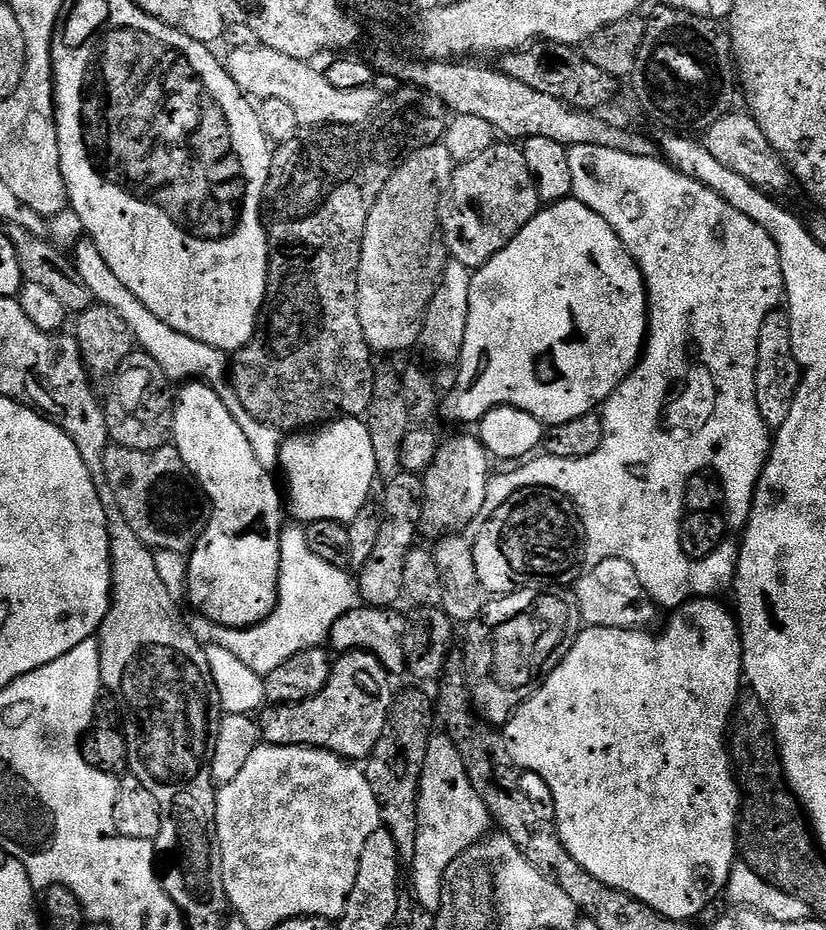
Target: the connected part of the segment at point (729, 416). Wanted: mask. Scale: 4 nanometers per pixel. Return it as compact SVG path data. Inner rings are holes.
M585 144L571 145L568 157L575 200L599 216L616 204L630 216L628 222L616 222L612 229L644 275L644 287L648 289L646 347L631 374L602 405L602 446L590 458L581 460L559 460L536 454L521 463L514 474L489 475L486 502L482 502L476 524L485 524L502 502L522 490L551 488L564 495L580 515L586 541L584 558L589 565L623 560L635 570L644 591L661 609L675 610L690 600L721 597L735 585L739 541L726 538L706 558L691 561L694 575L720 576L716 584L676 580L676 564L685 563L686 557L674 531L674 520L672 524L672 487L708 470L704 468L713 468L722 489L722 512L729 525L737 524L740 530L748 525L756 483L772 451L773 437L758 410L754 374L762 322L785 299L780 251L762 226L750 222L746 214L734 210L714 190L676 171L663 158L638 158L634 154L622 154L622 150Z

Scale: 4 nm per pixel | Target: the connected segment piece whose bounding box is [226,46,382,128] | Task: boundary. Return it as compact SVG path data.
M261 46L258 49L234 49L226 56L230 78L244 91L244 95L257 101L277 100L286 102L298 114L301 126L364 126L377 115L382 107L382 96L376 86L358 90L338 90L330 86L323 71L307 60L295 60L290 54L278 54Z

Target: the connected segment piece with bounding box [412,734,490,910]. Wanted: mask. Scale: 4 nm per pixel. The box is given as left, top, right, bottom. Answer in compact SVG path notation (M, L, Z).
M446 734L433 735L428 744L428 757L420 783L420 801L418 801L418 834L416 835L416 869L412 872L412 884L416 887L419 907L439 909L440 886L444 883L444 871L468 848L473 848L479 840L483 840L490 828L490 817L482 798L474 794L474 786L470 786L470 778L466 778L466 766L462 766L462 757L454 742Z

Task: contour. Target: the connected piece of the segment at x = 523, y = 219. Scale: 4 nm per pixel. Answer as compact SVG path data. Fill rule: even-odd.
M512 142L492 144L490 150L482 150L478 158L470 158L464 164L456 164L452 177L443 185L440 194L440 236L444 240L445 253L455 263L466 266L469 270L478 269L490 262L494 254L501 252L520 233L522 226L534 219L541 207L542 201L534 178L526 166L523 151Z

